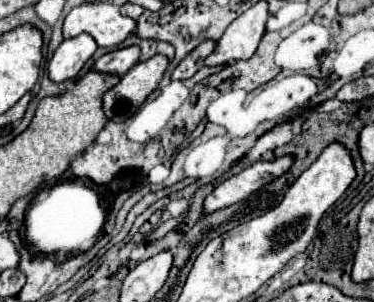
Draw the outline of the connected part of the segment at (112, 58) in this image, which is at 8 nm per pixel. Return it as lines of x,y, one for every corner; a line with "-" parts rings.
138,46
120,48
120,50
108,52
102,58
98,58
94,62
94,70
102,72
102,74
118,74
118,76
124,76
138,62
138,56
140,56
140,48

